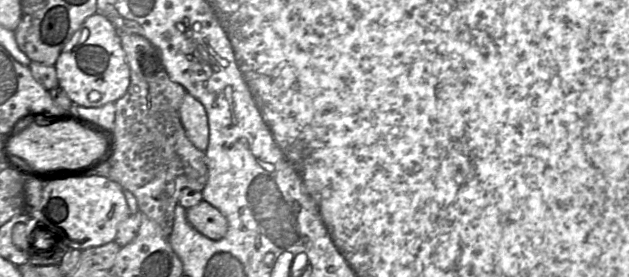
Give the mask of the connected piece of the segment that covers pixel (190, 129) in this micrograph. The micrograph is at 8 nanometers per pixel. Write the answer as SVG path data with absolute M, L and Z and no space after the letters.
M189 93L180 106L180 120L188 139L199 150L205 152L209 143L209 126L206 110L201 102Z

